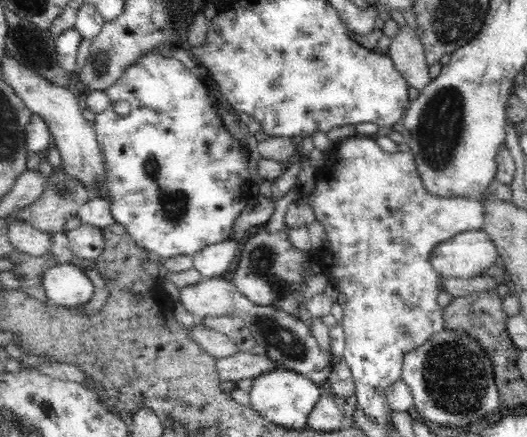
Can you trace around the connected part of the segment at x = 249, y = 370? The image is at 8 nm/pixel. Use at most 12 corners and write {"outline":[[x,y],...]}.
{"outline":[[266,354],[216,359],[220,381],[254,379],[277,364]]}

